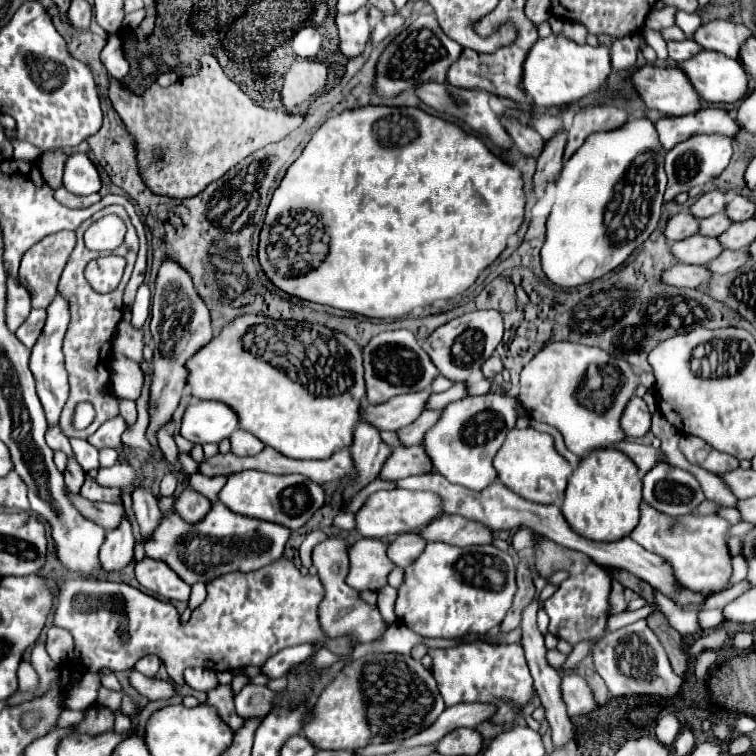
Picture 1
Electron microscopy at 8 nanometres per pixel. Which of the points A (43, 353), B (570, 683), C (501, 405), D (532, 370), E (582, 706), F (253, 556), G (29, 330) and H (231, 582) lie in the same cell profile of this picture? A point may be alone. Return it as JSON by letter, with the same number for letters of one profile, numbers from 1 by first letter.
{"A":1,"B":2,"C":3,"D":4,"E":2,"F":5,"G":6,"H":7}

